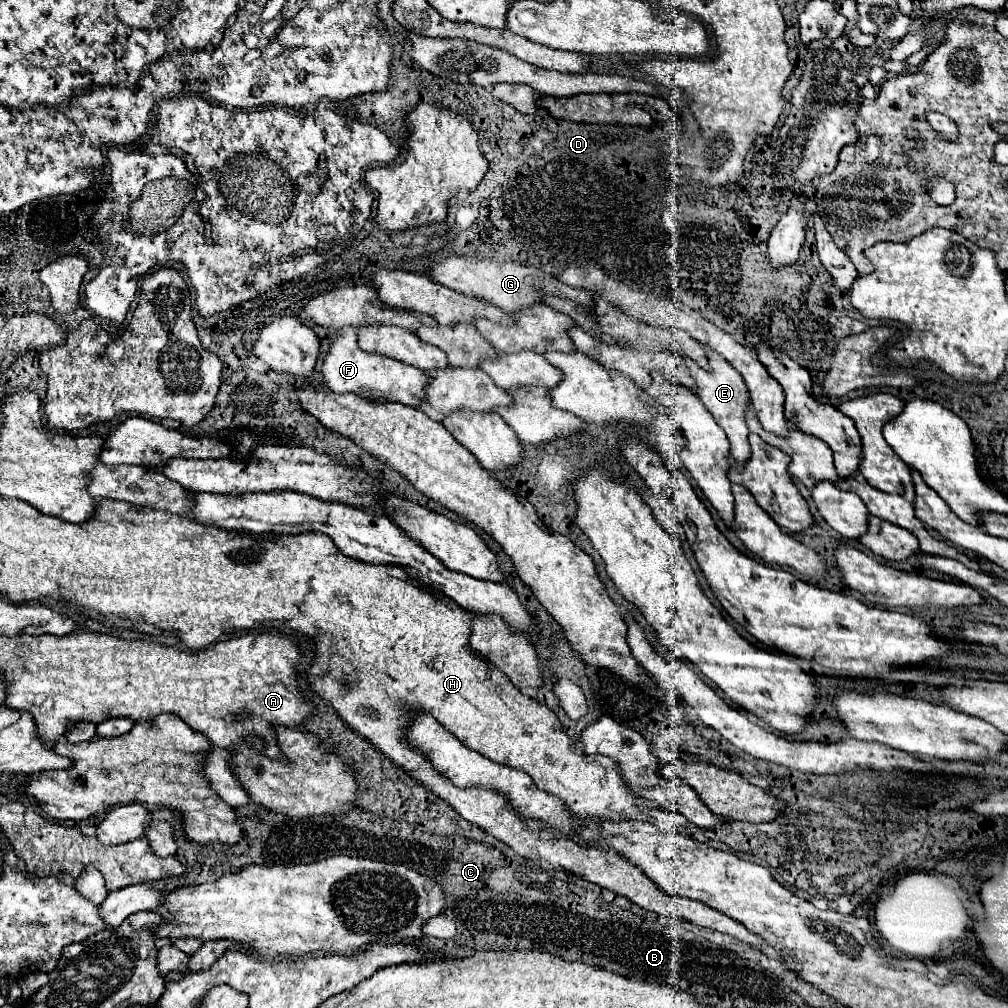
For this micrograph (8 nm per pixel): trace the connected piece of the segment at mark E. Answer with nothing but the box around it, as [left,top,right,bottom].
[684,350,750,466]

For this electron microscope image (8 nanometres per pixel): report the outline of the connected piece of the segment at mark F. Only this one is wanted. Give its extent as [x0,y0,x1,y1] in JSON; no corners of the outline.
[322,328,432,408]

